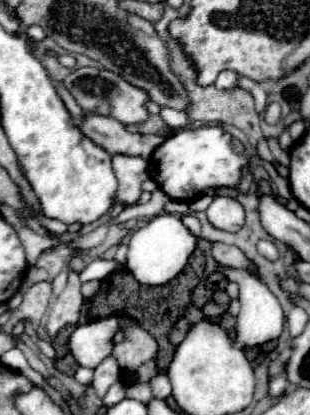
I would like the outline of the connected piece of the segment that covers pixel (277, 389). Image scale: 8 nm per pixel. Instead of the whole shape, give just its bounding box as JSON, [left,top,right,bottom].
[268,375,288,397]

